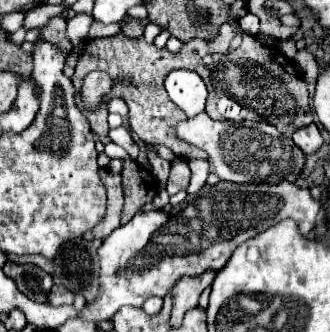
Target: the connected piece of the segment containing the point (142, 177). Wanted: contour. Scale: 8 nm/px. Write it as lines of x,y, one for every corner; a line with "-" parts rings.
122,159
122,187
126,195
126,205
123,207
121,224
126,224
138,212
142,205
154,199
156,195
156,181
154,177
136,161

